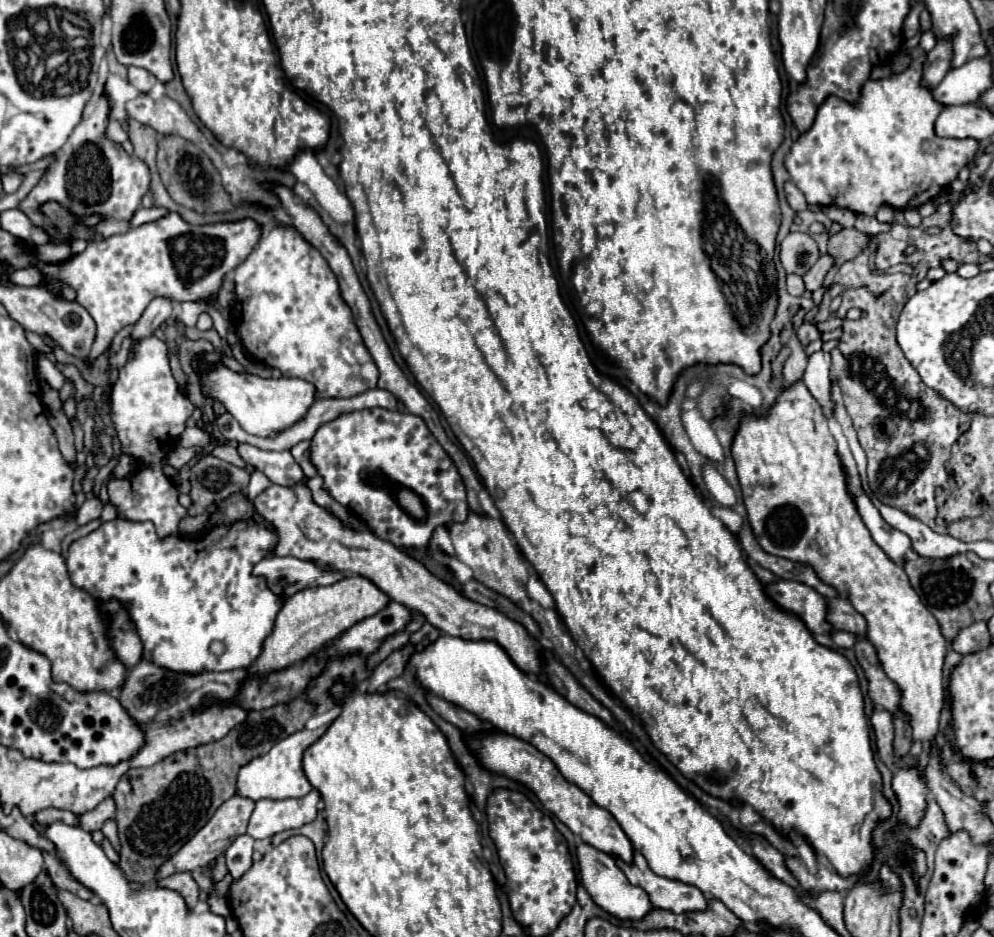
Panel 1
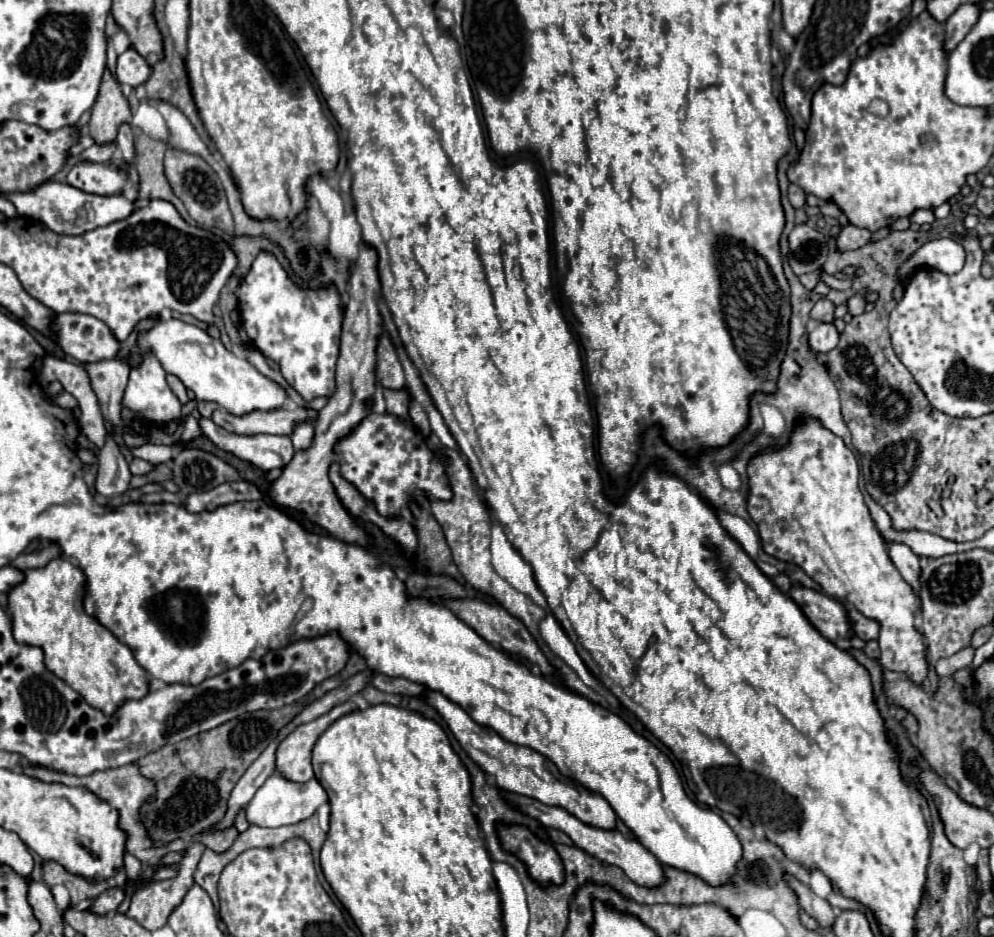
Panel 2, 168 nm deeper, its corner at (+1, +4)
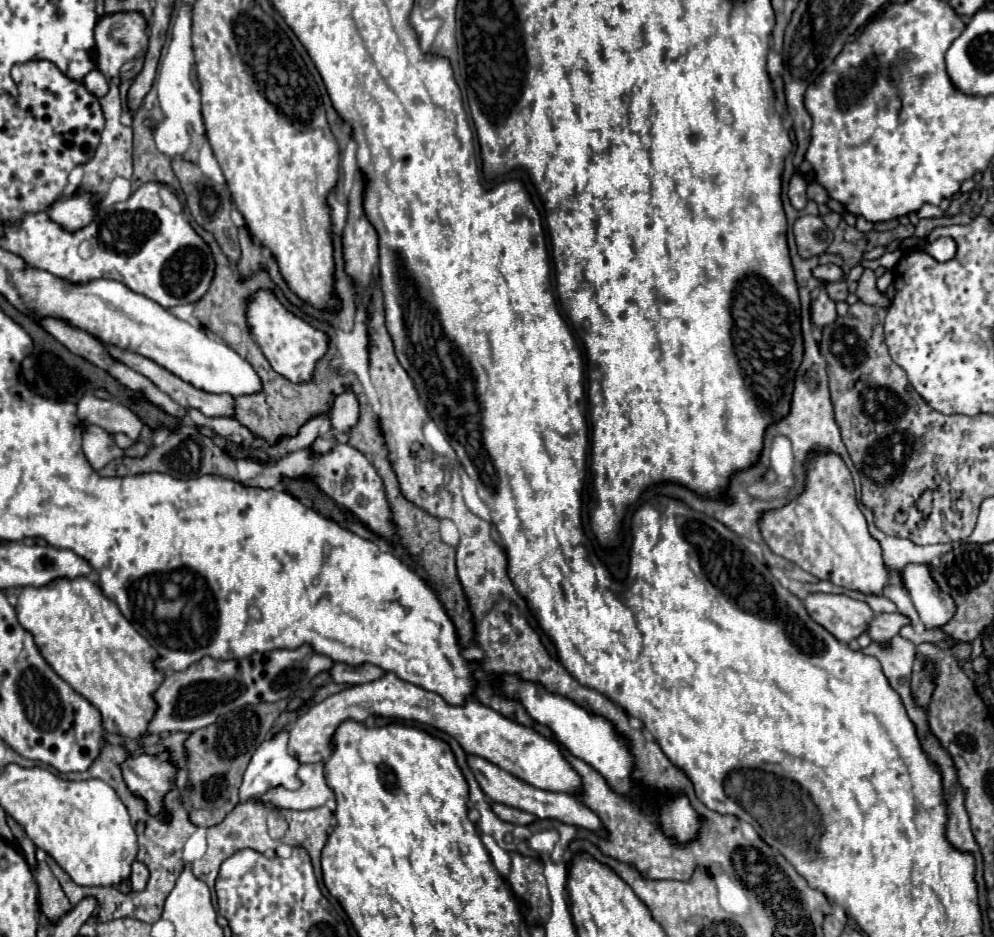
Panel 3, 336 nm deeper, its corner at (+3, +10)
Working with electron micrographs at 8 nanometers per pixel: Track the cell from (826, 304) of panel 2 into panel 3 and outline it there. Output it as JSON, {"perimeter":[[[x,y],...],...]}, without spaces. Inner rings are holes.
{"perimeter":[[[846,280],[828,282],[828,284],[826,284],[826,292],[828,292],[828,296],[830,296],[834,302],[838,302],[838,300],[846,300],[846,296],[848,296]]]}

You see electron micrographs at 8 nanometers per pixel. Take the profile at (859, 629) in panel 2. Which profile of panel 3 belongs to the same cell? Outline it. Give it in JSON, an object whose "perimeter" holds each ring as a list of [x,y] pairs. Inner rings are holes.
{"perimeter":[[[876,614],[866,632],[874,642],[892,640],[904,624],[910,624],[910,620],[902,614]]]}

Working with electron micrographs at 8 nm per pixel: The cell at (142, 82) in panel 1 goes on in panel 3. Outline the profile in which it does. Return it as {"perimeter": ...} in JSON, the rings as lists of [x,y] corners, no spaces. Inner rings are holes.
{"perimeter":[[[128,12],[128,14],[112,14],[112,16],[104,16],[98,20],[96,24],[96,64],[98,68],[108,76],[108,78],[134,78],[138,74],[138,70],[142,68],[144,62],[144,54],[148,50],[148,34],[146,34],[146,22],[138,12]],[[140,56],[138,64],[134,70],[130,70],[128,74],[120,72],[120,66],[134,58]]]}

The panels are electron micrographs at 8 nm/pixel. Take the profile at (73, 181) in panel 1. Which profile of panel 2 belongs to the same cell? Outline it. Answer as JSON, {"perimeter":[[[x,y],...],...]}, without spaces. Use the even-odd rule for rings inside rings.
{"perimeter":[[[80,162],[68,174],[68,184],[84,192],[102,194],[102,196],[120,194],[124,182],[126,182],[126,174],[118,168],[112,168],[110,164]]]}

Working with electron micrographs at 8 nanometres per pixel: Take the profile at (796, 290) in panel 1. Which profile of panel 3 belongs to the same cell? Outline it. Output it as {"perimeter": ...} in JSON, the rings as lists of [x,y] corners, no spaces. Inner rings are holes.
{"perimeter":[[[834,264],[816,266],[816,268],[812,270],[812,274],[814,274],[814,278],[818,278],[818,280],[822,280],[822,282],[836,282],[836,280],[842,280],[842,278],[844,278],[844,272],[842,272],[838,266],[834,266]]]}

